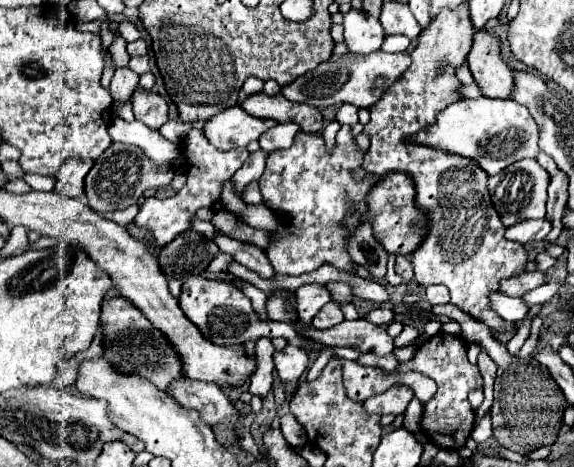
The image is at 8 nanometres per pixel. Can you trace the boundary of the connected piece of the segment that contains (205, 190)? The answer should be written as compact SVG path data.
M192 127L184 141L182 141L182 153L188 161L188 179L186 185L172 197L148 197L144 199L138 215L134 217L134 223L138 227L146 227L154 233L154 243L158 247L170 243L174 237L178 237L180 233L188 231L192 227L192 219L196 215L198 209L202 207L212 207L216 201L220 201L220 193L224 183L246 163L246 159L250 157L250 151L246 147L240 147L236 151L218 151L204 135L202 129Z

